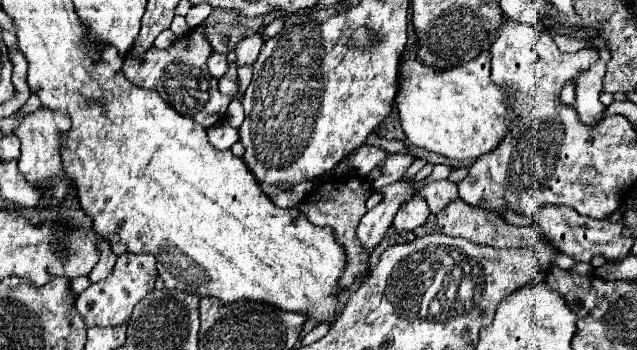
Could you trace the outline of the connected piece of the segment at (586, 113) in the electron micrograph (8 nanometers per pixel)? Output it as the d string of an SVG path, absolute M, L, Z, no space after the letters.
M587 44L589 48L596 48L599 52L599 58L583 72L579 72L573 82L575 82L575 102L573 108L579 114L581 124L587 126L595 126L605 118L605 106L599 102L599 94L601 94L601 84L603 84L603 76L605 76L605 64L609 62L611 53L607 48L595 46L595 44Z

